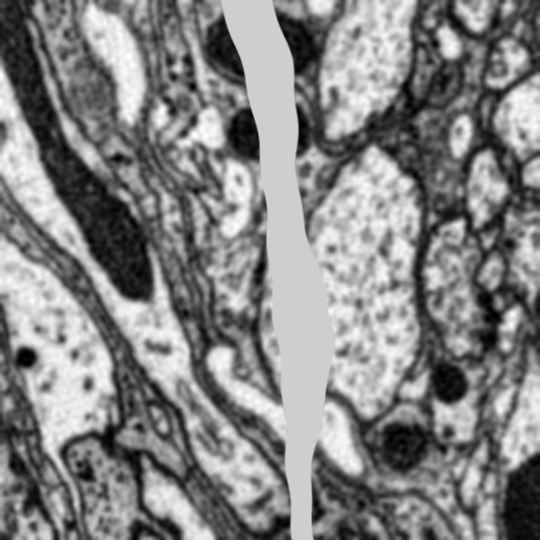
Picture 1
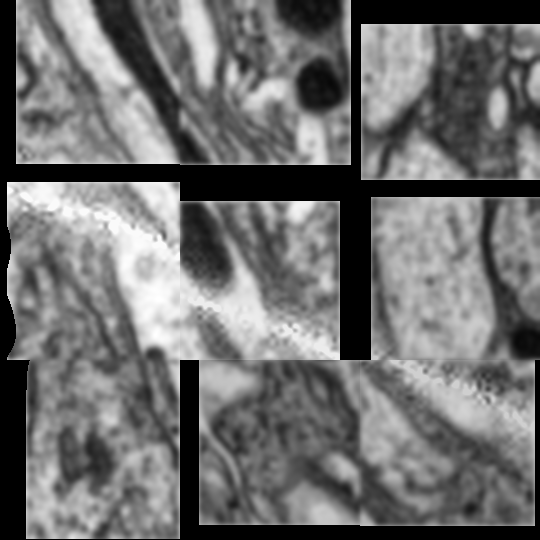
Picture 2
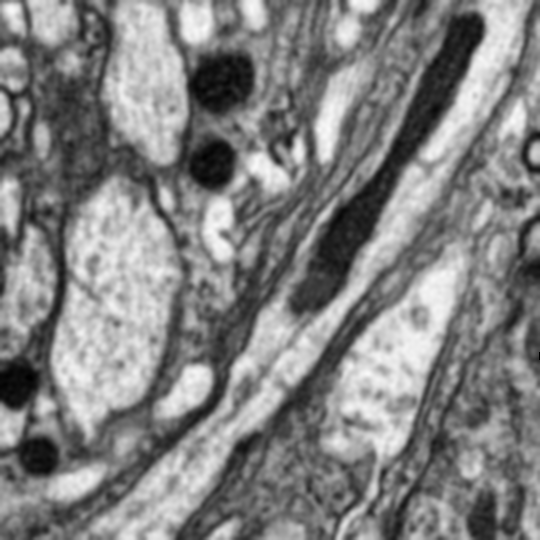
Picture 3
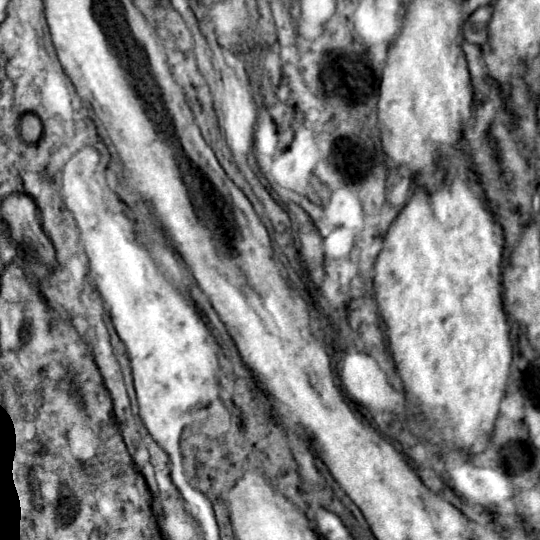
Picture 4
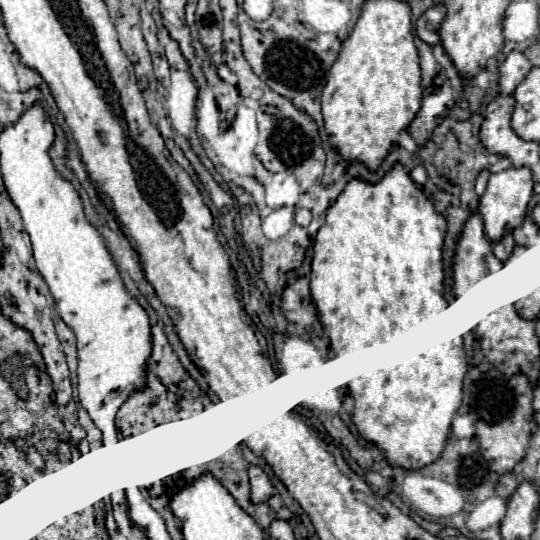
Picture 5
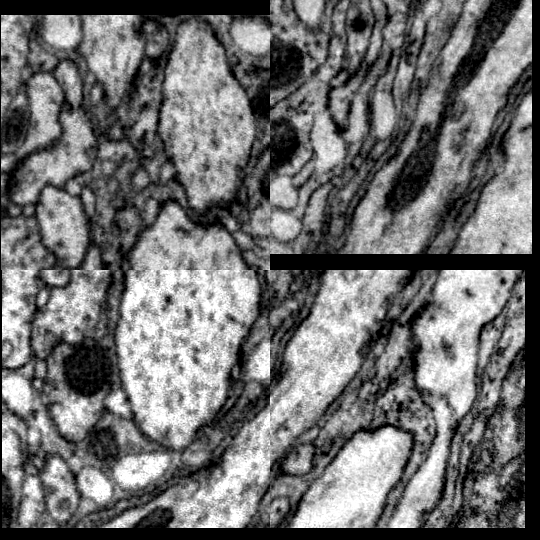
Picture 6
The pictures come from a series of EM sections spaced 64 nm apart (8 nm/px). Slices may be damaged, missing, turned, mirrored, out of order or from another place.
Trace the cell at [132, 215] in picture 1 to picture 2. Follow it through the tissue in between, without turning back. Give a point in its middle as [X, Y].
[175, 139]

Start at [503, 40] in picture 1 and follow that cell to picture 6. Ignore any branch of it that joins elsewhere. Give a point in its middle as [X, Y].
[65, 73]

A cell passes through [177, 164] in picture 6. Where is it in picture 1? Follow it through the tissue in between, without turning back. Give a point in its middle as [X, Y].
[367, 61]

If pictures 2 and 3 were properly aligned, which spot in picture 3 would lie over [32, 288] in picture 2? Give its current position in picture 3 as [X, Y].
[531, 337]

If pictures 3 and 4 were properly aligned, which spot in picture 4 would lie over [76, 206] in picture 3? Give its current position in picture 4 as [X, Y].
[488, 203]

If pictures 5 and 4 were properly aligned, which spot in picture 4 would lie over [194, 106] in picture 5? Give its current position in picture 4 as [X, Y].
[250, 128]

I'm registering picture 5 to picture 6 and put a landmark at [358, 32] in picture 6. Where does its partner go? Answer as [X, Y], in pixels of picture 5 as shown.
[207, 28]

